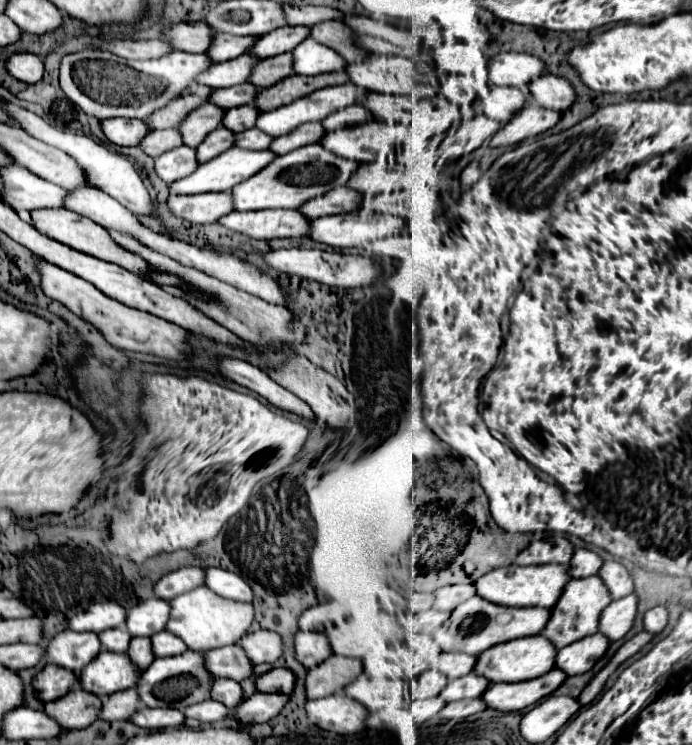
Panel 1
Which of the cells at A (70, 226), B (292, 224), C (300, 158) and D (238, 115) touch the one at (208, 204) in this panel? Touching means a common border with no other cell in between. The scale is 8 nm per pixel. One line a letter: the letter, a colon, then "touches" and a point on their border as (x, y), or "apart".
A: apart
B: touches (225, 215)
C: touches (233, 200)
D: apart

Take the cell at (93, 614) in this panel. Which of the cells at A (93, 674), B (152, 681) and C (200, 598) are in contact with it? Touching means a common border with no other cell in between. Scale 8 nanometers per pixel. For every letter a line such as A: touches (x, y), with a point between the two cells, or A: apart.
A: apart
B: apart
C: apart

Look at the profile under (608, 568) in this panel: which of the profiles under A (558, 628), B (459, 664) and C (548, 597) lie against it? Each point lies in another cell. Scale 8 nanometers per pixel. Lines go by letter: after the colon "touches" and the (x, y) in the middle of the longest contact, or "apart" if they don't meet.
A: touches (606, 586)
B: apart
C: apart

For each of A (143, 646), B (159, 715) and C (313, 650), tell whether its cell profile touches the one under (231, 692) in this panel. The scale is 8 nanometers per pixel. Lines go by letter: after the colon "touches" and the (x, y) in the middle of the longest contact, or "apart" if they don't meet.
A: apart
B: apart
C: apart

